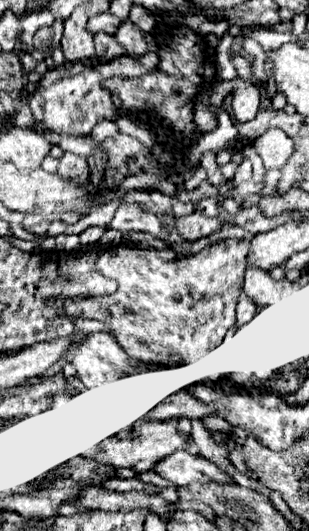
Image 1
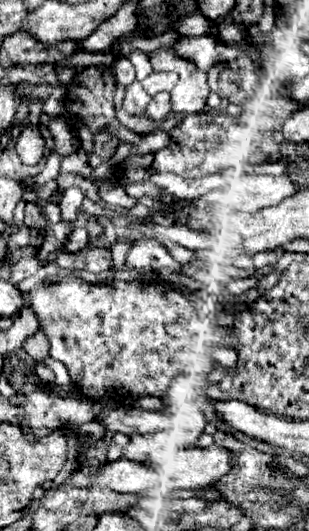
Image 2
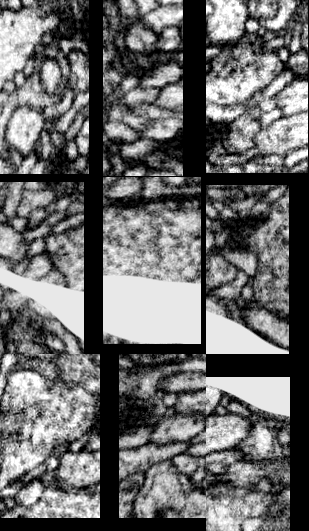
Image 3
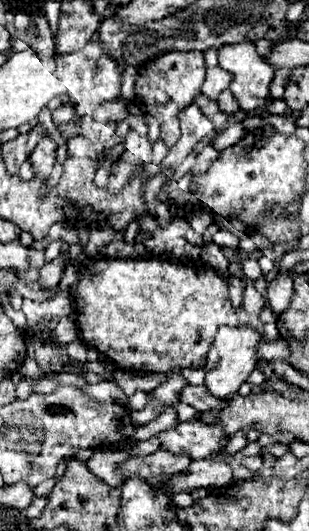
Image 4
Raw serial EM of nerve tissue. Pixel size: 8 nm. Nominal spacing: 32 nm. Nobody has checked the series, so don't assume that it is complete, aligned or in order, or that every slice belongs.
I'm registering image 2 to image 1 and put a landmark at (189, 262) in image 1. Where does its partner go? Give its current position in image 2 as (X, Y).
(98, 291)

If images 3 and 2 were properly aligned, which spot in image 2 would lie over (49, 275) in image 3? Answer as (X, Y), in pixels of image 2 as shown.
(35, 333)

